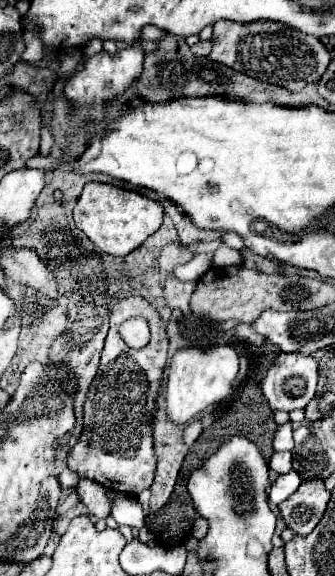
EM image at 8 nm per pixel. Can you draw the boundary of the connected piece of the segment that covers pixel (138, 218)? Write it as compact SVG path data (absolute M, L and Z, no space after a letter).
M86 183L82 195L74 207L74 221L90 241L104 253L114 257L126 257L130 251L140 247L158 227L162 225L164 209L158 201L152 201L136 191L120 189L108 183Z

